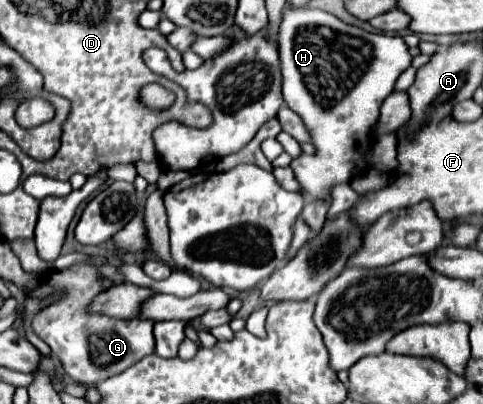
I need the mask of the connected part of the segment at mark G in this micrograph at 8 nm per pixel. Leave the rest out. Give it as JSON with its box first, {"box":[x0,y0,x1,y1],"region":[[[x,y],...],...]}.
{"box":[31,265,155,385],"region":[[[73,265],[63,271],[53,271],[47,275],[47,279],[37,287],[31,295],[45,297],[49,293],[65,289],[67,295],[57,305],[51,305],[43,309],[39,315],[33,317],[31,327],[33,333],[43,339],[53,353],[57,353],[63,371],[79,385],[97,385],[99,381],[113,377],[137,361],[141,361],[145,355],[151,355],[155,351],[155,337],[153,337],[153,321],[141,321],[141,319],[111,319],[111,317],[99,317],[87,313],[87,305],[91,299],[101,293],[105,287],[97,283],[99,271],[91,265]]]}

